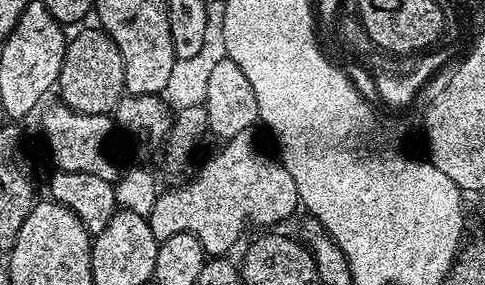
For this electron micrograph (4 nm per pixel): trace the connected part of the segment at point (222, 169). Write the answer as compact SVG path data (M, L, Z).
M252 131L235 134L220 145L218 152L211 153L202 162L194 180L186 179L182 188L173 188L170 192L162 191L158 195L147 217L151 234L155 234L158 242L171 238L171 234L195 234L195 238L199 238L203 250L210 257L224 257L236 246L237 239L244 234L248 224L258 224L261 230L270 226L281 226L277 224L283 223L293 211L298 211L299 201L291 174L287 174L280 159L273 157L272 160L267 153L257 149L253 135Z

